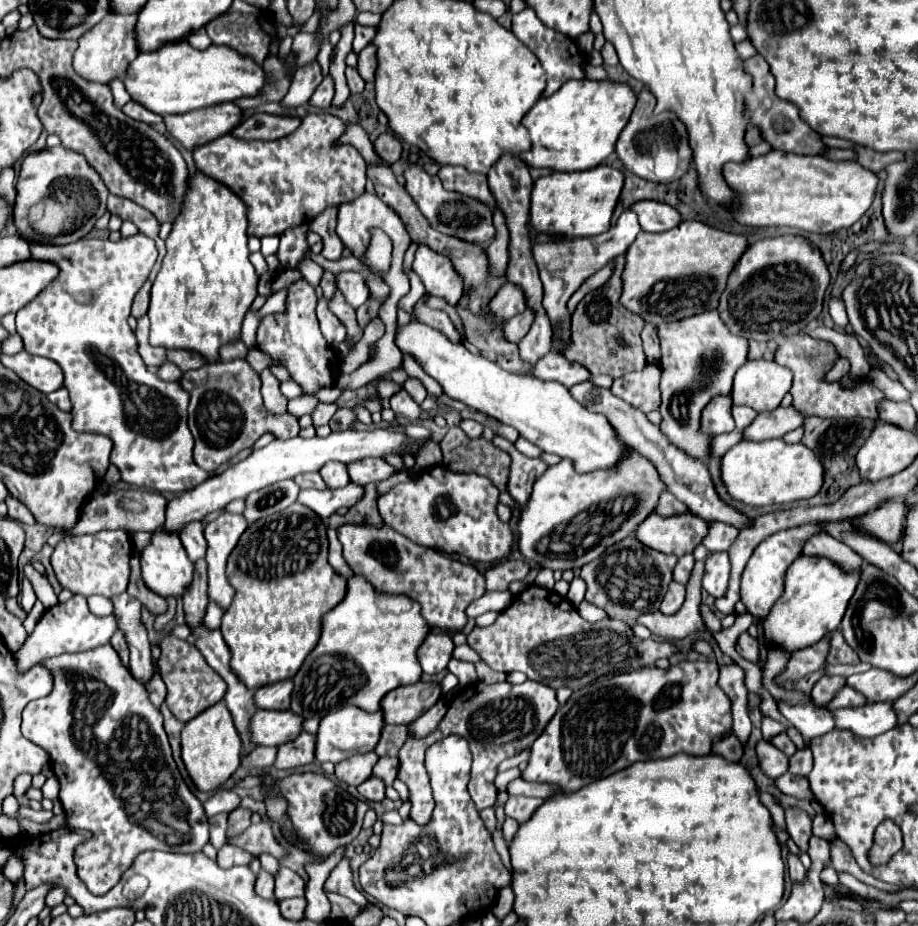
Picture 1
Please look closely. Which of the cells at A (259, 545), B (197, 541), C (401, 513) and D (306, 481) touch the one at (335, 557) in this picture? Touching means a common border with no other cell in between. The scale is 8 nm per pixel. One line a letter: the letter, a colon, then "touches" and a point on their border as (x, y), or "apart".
A: touches (327, 556)
B: apart
C: apart
D: apart

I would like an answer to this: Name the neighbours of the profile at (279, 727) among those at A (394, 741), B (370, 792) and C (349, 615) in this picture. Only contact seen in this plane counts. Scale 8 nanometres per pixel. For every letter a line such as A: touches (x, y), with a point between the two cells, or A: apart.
A: apart
B: apart
C: touches (296, 713)

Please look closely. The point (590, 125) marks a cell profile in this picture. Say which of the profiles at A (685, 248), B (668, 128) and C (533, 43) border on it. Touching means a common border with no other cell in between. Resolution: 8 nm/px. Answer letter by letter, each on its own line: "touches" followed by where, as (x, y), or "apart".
A: apart
B: touches (626, 124)
C: touches (561, 85)

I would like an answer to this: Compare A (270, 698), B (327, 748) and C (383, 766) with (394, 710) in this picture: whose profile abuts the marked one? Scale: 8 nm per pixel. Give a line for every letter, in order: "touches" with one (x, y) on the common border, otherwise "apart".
A: apart
B: touches (383, 716)
C: apart

